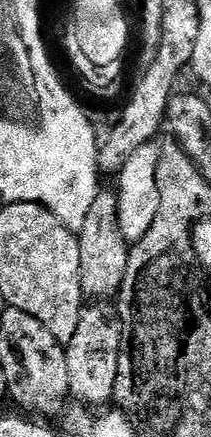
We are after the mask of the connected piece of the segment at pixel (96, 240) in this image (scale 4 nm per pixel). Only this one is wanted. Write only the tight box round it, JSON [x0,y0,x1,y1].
[77,189,129,301]

